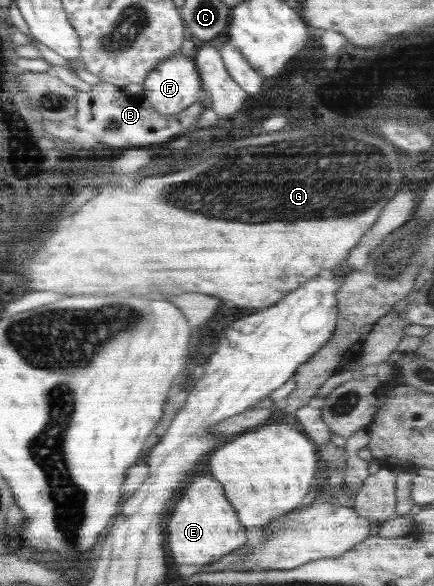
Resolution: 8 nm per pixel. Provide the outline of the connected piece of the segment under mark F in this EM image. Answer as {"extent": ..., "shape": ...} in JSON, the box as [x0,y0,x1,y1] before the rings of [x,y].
{"extent":[143,52,202,116],"shape":[[[181,52],[169,56],[151,68],[143,80],[144,95],[156,112],[162,116],[176,116],[181,110],[198,101],[198,92],[202,84],[201,76],[195,67],[195,61]]]}

